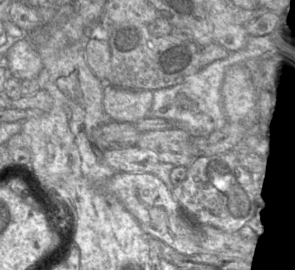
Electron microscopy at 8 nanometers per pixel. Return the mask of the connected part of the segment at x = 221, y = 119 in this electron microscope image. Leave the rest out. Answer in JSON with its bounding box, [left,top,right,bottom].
[148,36,273,134]

